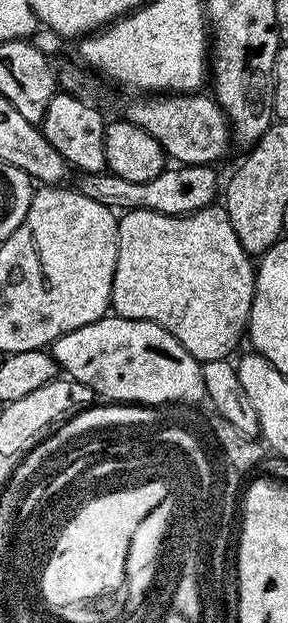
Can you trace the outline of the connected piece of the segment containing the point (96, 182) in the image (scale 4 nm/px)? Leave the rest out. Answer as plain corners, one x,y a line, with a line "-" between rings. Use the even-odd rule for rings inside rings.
179,165
164,169
157,179
149,179
149,183
129,183
129,179
121,179
121,175
110,171
102,173
85,173
78,179
79,192
89,195
89,199
97,199
105,207
116,211
148,209
170,217
188,217
202,209
216,204
215,192
220,192
221,177
210,165
-
175,168
175,169
174,169

